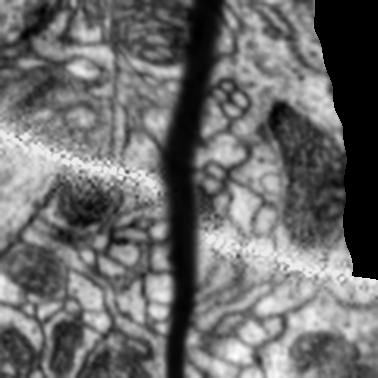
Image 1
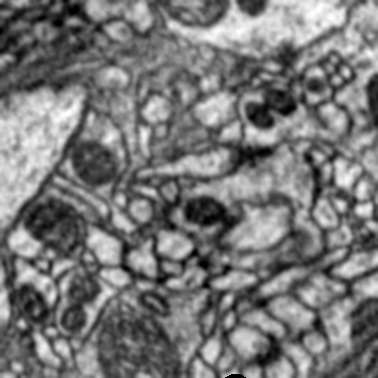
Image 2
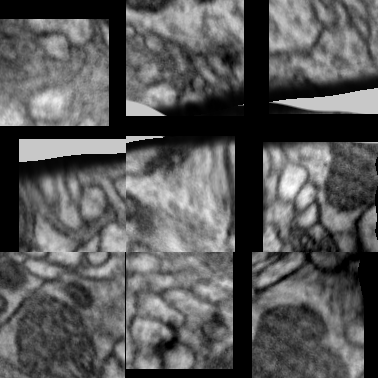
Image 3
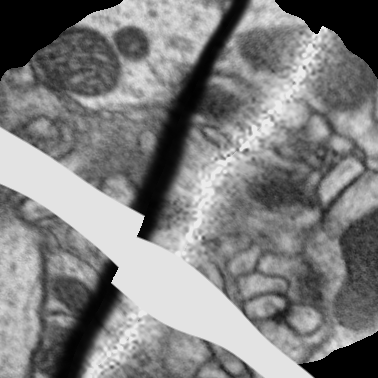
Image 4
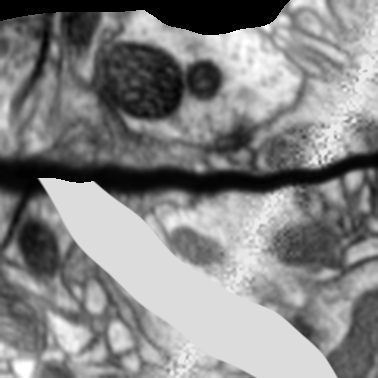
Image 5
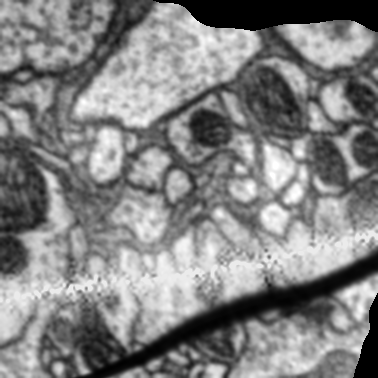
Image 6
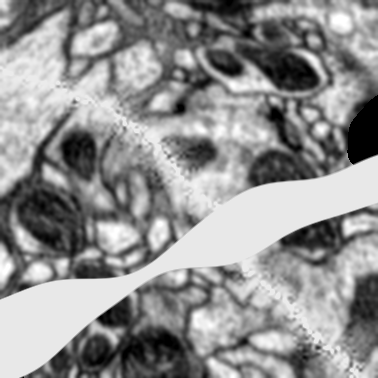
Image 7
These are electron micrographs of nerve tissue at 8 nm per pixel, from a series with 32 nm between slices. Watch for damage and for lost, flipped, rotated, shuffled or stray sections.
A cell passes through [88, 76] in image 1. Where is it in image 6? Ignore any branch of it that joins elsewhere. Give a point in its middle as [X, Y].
[70, 139]

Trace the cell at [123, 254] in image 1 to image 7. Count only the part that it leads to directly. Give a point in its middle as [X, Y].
[141, 192]

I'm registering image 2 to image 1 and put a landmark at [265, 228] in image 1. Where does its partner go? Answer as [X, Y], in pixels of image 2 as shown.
[366, 195]

